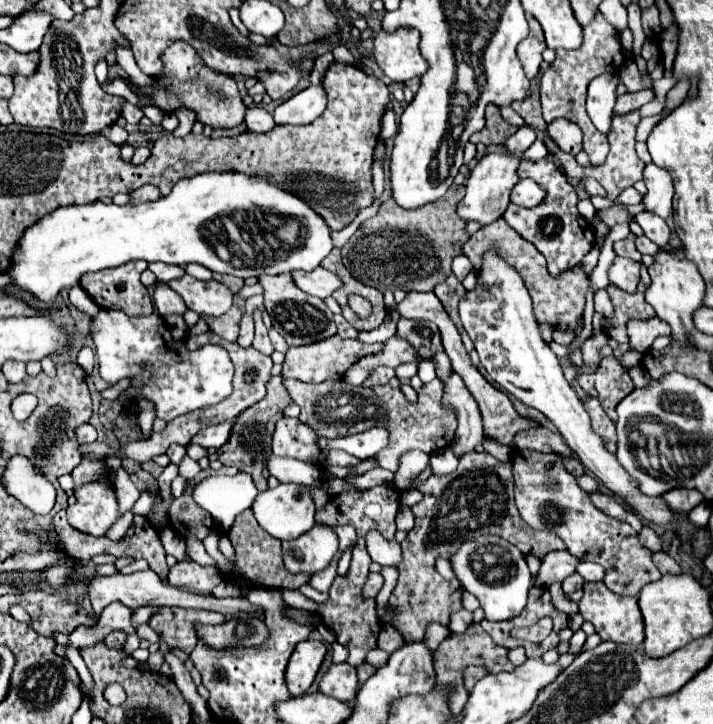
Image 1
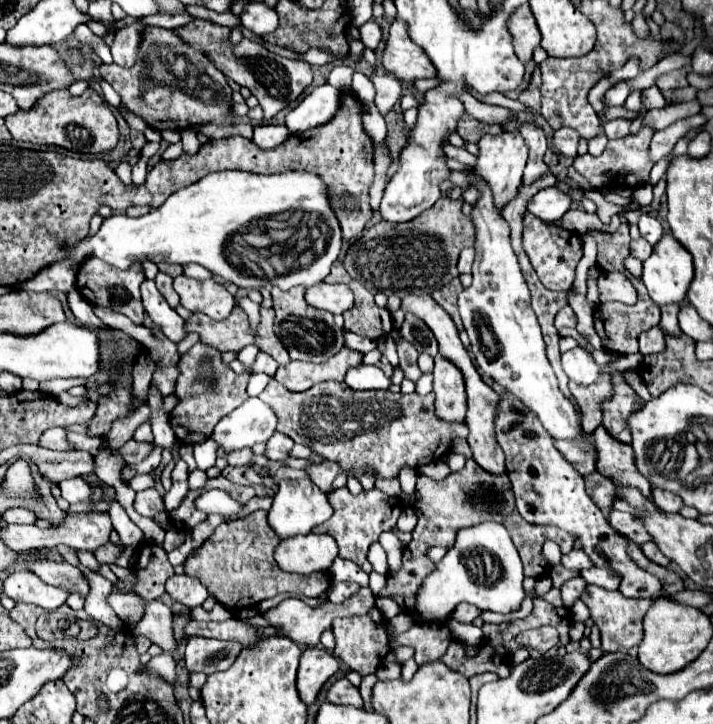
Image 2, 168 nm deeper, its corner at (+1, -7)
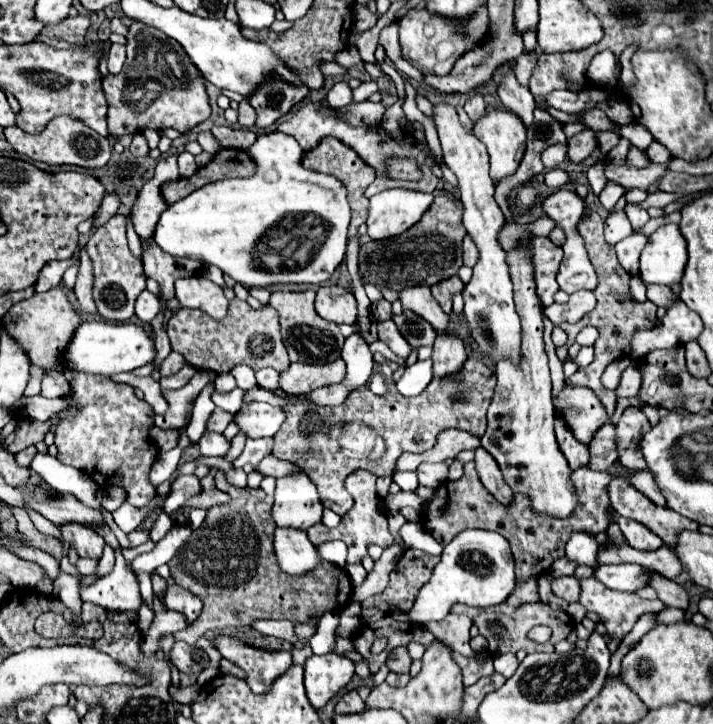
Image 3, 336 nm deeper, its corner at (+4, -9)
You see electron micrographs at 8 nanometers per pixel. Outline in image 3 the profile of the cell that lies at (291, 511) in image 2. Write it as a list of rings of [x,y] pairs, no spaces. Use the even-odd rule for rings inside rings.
[[[287,474],[277,480],[273,520],[281,528],[307,530],[321,522],[323,504],[307,474]]]

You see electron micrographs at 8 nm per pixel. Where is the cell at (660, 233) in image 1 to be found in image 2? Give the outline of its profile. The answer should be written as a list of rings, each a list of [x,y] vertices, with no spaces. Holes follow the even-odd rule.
[[[644,214],[644,216],[640,216],[640,222],[638,222],[638,228],[640,228],[640,234],[642,234],[642,238],[646,238],[652,246],[662,238],[662,224],[656,220],[656,218],[652,218],[652,216],[648,216],[648,214]]]

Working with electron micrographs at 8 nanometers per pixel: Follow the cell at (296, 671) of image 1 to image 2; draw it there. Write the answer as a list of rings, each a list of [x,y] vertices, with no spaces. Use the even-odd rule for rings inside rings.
[[[306,648],[300,656],[300,666],[298,666],[298,694],[304,704],[312,704],[318,690],[324,686],[324,682],[336,674],[338,670],[338,660],[322,650],[322,648]]]

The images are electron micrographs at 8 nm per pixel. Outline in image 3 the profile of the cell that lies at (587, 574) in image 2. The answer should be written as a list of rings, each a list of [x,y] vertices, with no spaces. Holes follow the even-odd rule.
[[[617,564],[617,566],[597,566],[595,578],[601,580],[607,588],[621,592],[637,592],[639,588],[649,586],[647,568],[641,564]]]

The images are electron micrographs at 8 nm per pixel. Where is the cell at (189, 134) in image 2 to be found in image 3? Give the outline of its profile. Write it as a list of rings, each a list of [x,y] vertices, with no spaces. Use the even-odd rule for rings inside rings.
[[[189,152],[179,154],[177,162],[179,162],[179,172],[181,172],[181,178],[189,178],[189,176],[191,176],[191,174],[197,170],[195,156],[193,156],[193,154],[189,154]]]

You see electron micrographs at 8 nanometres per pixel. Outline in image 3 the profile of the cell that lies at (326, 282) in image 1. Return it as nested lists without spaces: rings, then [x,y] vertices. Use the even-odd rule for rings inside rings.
[[[321,286],[317,290],[315,310],[321,318],[335,324],[355,324],[357,320],[355,296],[341,286]]]

